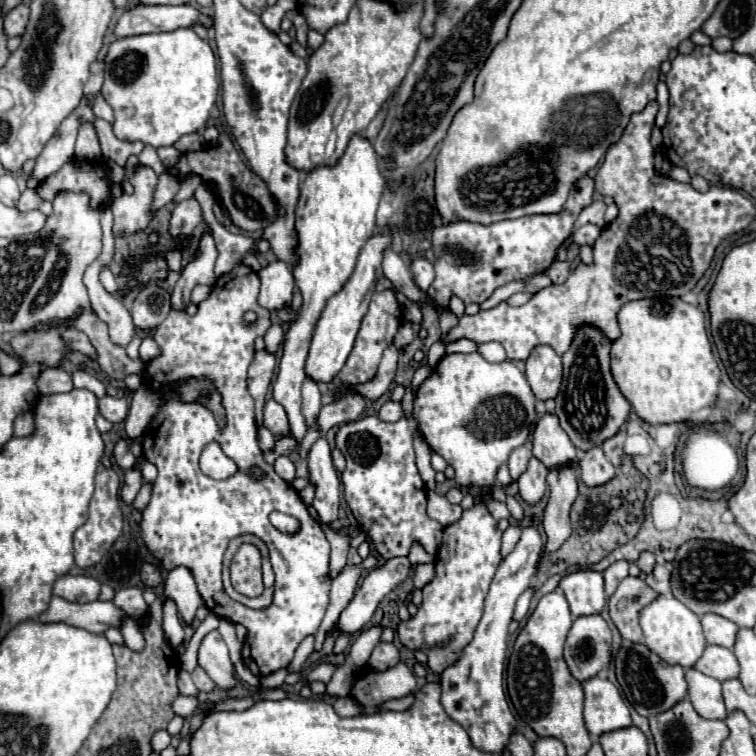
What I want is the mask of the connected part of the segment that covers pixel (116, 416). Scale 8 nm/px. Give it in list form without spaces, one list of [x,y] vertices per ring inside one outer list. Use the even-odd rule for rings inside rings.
[[[102,397],[100,399],[100,415],[104,419],[108,419],[110,423],[122,423],[128,415],[128,405],[126,399],[118,399],[118,397]]]

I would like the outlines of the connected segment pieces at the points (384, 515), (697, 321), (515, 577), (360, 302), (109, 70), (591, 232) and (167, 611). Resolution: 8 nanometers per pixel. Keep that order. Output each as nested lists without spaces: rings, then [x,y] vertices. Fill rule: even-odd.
[[[362,417],[342,425],[336,433],[336,447],[346,457],[346,471],[340,475],[344,485],[344,499],[384,559],[408,555],[408,549],[414,541],[420,541],[424,549],[434,555],[442,543],[444,527],[426,515],[426,487],[418,475],[414,455],[416,437],[420,437],[420,431],[414,417],[402,417],[394,423],[384,423],[378,417]]]
[[[678,297],[628,301],[618,311],[622,335],[612,341],[612,375],[636,415],[650,423],[680,423],[718,397],[720,369],[704,327],[704,313]]]
[[[526,527],[516,549],[510,555],[506,555],[498,565],[498,571],[490,585],[490,593],[486,597],[484,615],[476,627],[474,639],[464,647],[460,659],[452,667],[448,667],[440,677],[444,711],[468,731],[472,743],[482,751],[502,753],[504,745],[508,743],[508,737],[514,733],[516,727],[516,719],[506,703],[502,681],[506,661],[506,639],[516,599],[530,587],[530,579],[536,573],[540,551],[540,533],[534,527]]]
[[[384,229],[382,233],[374,233],[366,245],[362,247],[360,255],[358,255],[358,263],[354,273],[350,275],[350,279],[346,281],[346,285],[328,299],[316,327],[314,327],[314,337],[312,337],[312,345],[310,345],[310,353],[308,353],[308,361],[306,361],[306,375],[312,377],[314,381],[332,381],[342,365],[346,363],[354,339],[358,335],[360,323],[364,313],[368,311],[372,293],[374,293],[374,285],[380,277],[384,277],[382,273],[382,259],[384,259],[384,249],[388,249],[392,245],[392,235],[388,229]]]
[[[186,27],[172,33],[148,33],[114,41],[104,59],[104,85],[100,93],[114,111],[114,135],[118,139],[162,147],[174,145],[182,135],[206,127],[218,87],[212,47]]]
[[[584,225],[584,227],[580,227],[580,229],[576,231],[574,239],[576,239],[578,245],[594,245],[596,237],[600,235],[600,231],[602,231],[602,229],[600,229],[598,225]]]
[[[166,599],[164,601],[164,635],[166,635],[166,641],[172,645],[172,647],[178,647],[182,645],[184,641],[184,627],[180,623],[180,617],[178,617],[178,611],[176,611],[176,603]]]

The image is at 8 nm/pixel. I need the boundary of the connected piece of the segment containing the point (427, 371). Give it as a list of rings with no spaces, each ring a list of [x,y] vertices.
[[[424,363],[424,365],[420,365],[420,367],[416,369],[416,373],[414,373],[414,377],[412,377],[412,385],[410,385],[410,387],[412,387],[412,393],[414,393],[414,395],[418,393],[420,385],[422,385],[422,383],[424,383],[424,381],[426,381],[430,375],[432,375],[432,367],[428,367],[426,363]]]

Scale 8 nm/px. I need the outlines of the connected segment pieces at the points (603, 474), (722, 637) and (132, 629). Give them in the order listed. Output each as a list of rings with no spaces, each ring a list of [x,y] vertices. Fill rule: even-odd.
[[[600,447],[590,449],[588,453],[584,453],[580,457],[580,479],[588,485],[588,487],[596,487],[602,485],[606,481],[610,481],[616,473],[614,465],[606,459],[604,451]]]
[[[706,613],[700,617],[702,629],[704,629],[704,637],[710,645],[720,645],[720,647],[732,647],[736,641],[736,633],[738,633],[738,625],[716,615],[716,613]]]
[[[124,617],[124,621],[120,623],[120,633],[124,637],[124,643],[132,649],[132,651],[140,651],[144,647],[144,637],[138,629],[138,623],[130,617]]]

